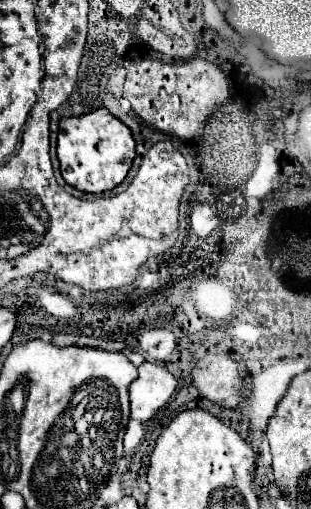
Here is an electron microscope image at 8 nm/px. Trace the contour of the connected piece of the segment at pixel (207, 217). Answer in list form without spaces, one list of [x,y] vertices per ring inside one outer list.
[[[197,204],[193,210],[191,210],[191,230],[197,234],[197,236],[201,236],[201,238],[205,238],[205,236],[209,236],[209,232],[217,226],[217,222],[219,222],[219,218],[217,218],[217,214],[211,210],[211,206],[207,206],[207,204]]]

